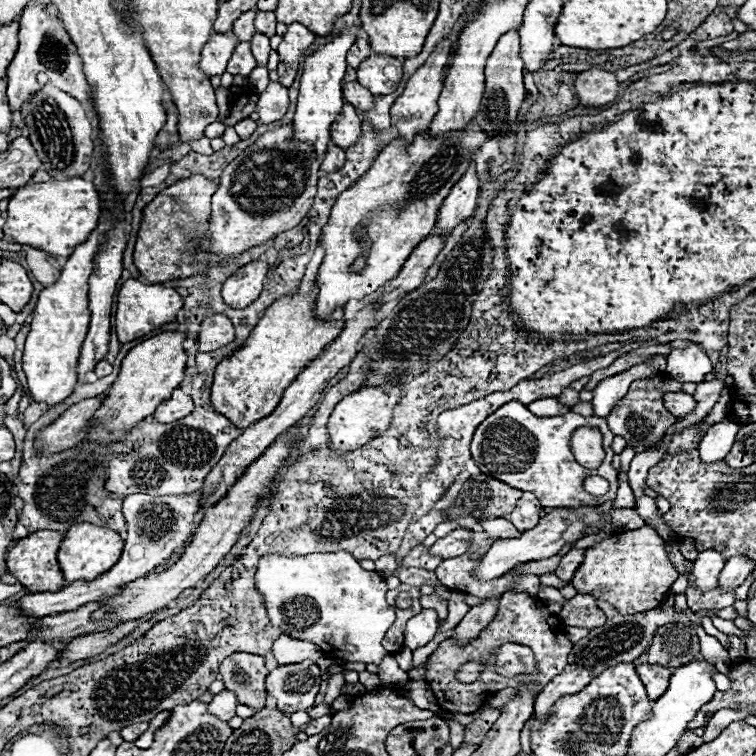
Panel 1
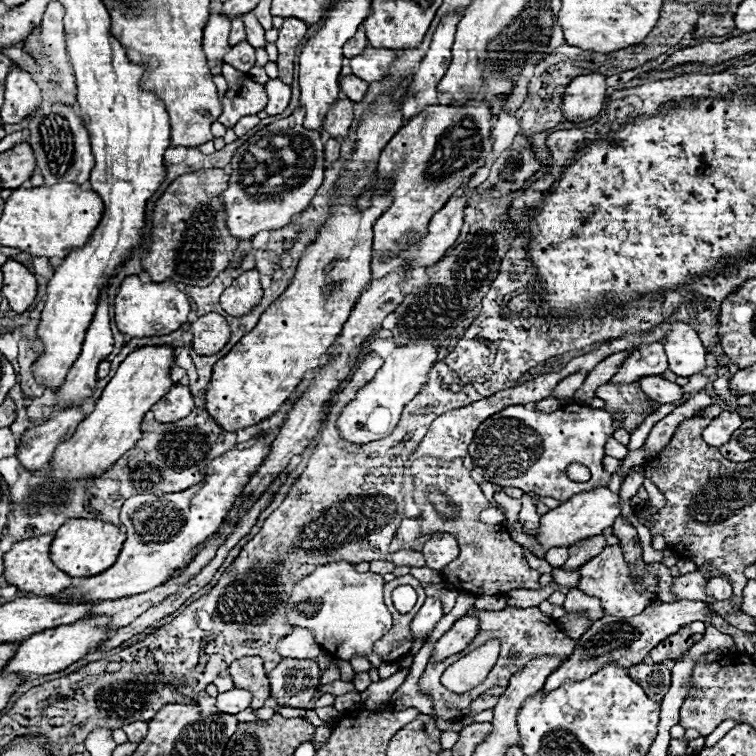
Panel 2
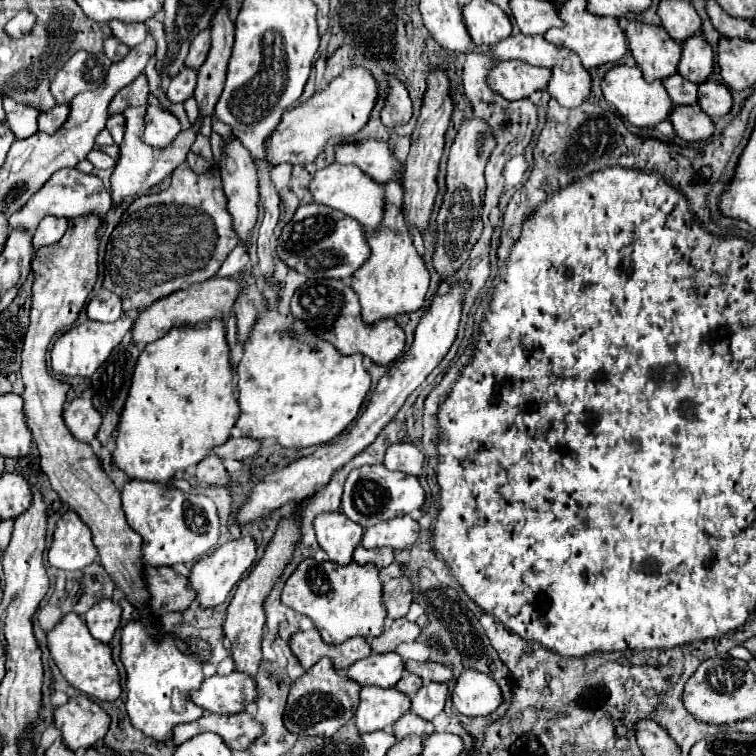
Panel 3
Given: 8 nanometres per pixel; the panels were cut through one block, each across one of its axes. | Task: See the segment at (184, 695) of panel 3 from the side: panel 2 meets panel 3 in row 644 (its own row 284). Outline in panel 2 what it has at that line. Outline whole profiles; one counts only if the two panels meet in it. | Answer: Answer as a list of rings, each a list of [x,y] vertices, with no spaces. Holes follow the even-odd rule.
[[[128,276],[116,298],[116,326],[120,332],[132,338],[148,338],[148,336],[164,336],[178,330],[184,322],[188,322],[188,314],[192,312],[192,304],[188,302],[188,294],[176,286],[172,280],[164,282],[142,282],[138,276]]]

